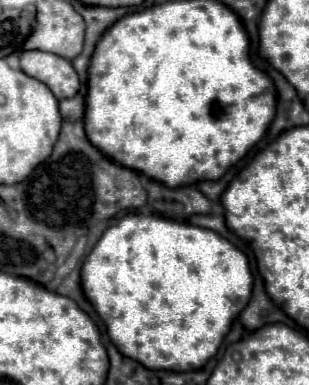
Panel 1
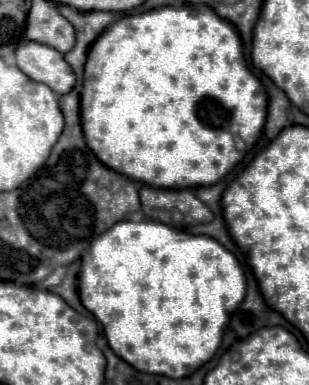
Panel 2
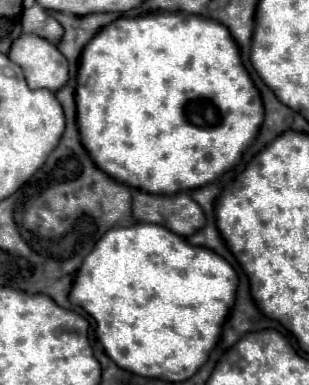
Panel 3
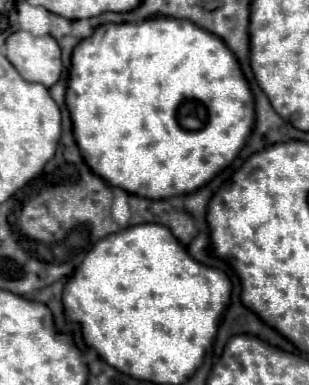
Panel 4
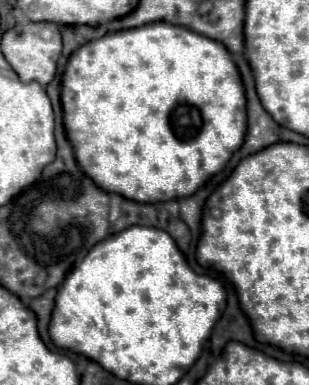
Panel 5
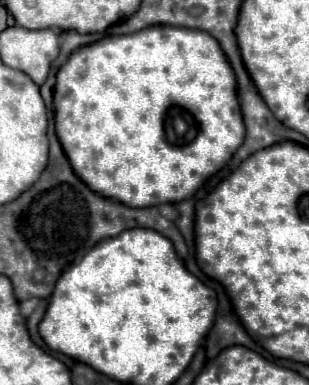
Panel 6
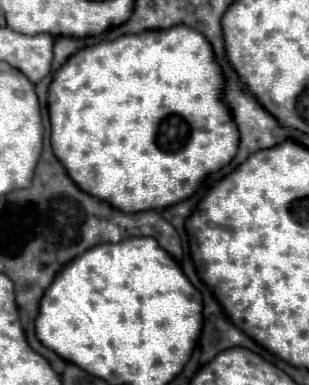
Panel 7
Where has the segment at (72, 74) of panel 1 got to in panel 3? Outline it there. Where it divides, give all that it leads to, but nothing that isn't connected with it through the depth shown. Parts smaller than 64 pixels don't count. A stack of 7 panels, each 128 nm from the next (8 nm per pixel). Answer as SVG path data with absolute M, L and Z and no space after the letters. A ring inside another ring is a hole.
M22 34L10 48L8 58L18 64L30 88L58 92L68 82L68 60L48 40L36 34Z

